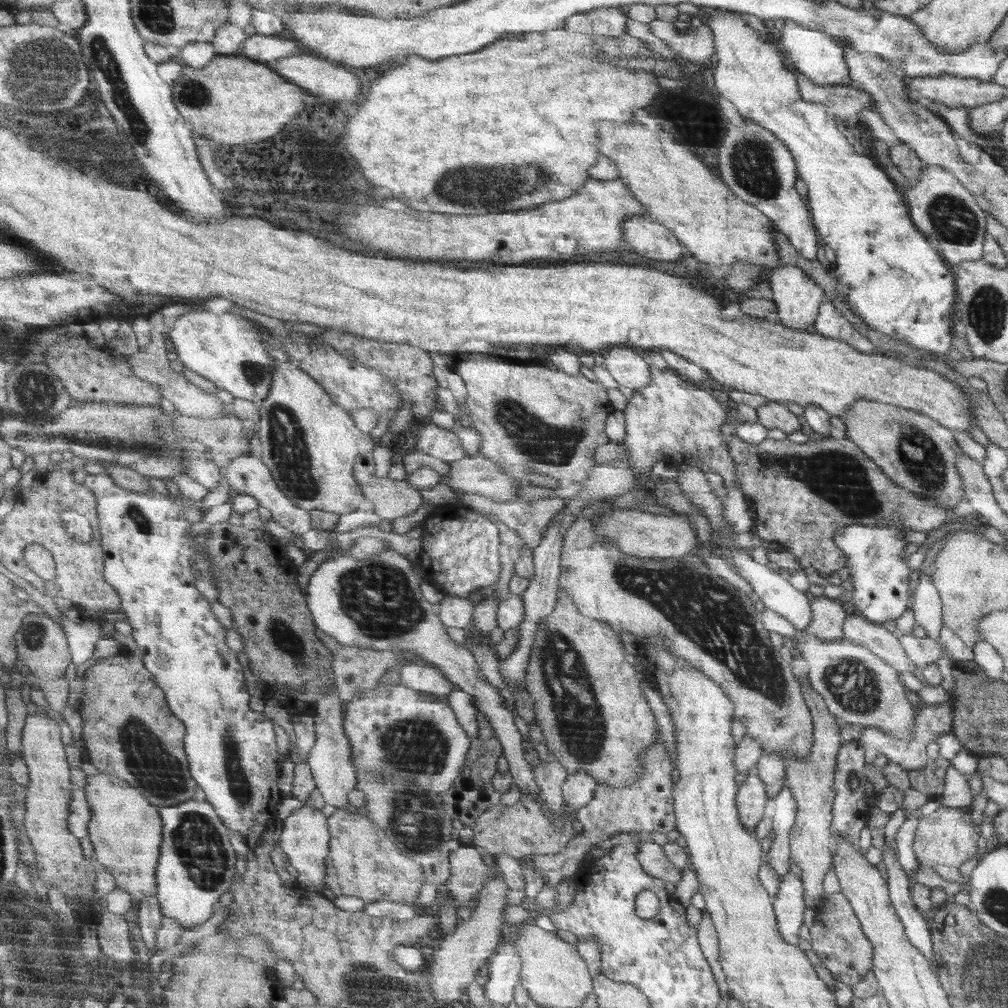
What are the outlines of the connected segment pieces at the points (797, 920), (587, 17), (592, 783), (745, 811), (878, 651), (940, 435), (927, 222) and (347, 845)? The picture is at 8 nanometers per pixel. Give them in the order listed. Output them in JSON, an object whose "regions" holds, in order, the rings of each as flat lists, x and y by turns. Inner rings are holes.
{"regions":[[[788,871,781,876,778,894,773,901,774,914,782,938,798,947,798,934,803,924,805,902,801,877]],[[616,6,596,8,590,13,580,13,579,15,571,16,571,18,567,20,567,29,574,32,599,34,609,37,623,37,628,34,628,20,630,20,628,9]],[[589,772,571,774,563,788,567,804,578,811,586,808,596,798,599,785,597,778]],[[754,773,748,774,739,788,737,798,739,816,748,831,754,831,756,824,762,820,767,800,766,789,760,777]],[[849,615,843,626,844,637,864,648,868,648,878,658,881,658,895,668,900,674,914,672,921,674,922,668,916,666,906,654,898,634,890,633,882,625,873,624,860,615]],[[864,398,857,400,842,420,846,425,844,437,857,444,900,488,954,511,963,503,963,480,957,471,956,455,964,452,949,428,921,412]],[[929,165,908,191,901,192,906,200,910,220,928,240,938,240,940,253,951,267,963,260,983,258,987,214,953,174,941,166]],[[337,809,329,817,329,824,332,840,327,884,336,896,357,896,363,898,368,905,382,900,406,902,423,910,420,894,422,886,427,884,423,864,406,856,380,824,368,815,345,809]]]}

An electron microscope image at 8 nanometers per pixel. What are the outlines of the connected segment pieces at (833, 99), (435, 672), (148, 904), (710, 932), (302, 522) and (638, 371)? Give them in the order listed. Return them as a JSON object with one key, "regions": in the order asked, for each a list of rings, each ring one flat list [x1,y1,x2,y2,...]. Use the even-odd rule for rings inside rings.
{"regions":[[[792,66,789,67,789,71,796,76,796,86,802,100,824,105,849,125,852,122,860,124,863,115,873,110,874,100,866,92,856,90,853,84,819,86]],[[406,662,402,667,403,683,408,687,436,697,450,697,454,691,452,681,441,669,432,665]],[[149,896,142,900,139,915,143,940,146,942,147,948,151,951,151,956,154,956,157,952,158,932,161,931,166,917,165,910,158,897]],[[706,909,702,911,702,921,700,921,697,927,697,939,700,945,700,950,704,954,704,958,708,960,710,968,712,968,712,974,716,978,718,986,720,986,720,992,725,994,725,999,729,997,727,994,727,982,725,979,725,974,723,973,719,958,719,942,717,937,717,932,712,922,709,912]],[[248,455,235,458,233,464,225,470,225,475,232,487,233,494,246,493,255,496,261,502,261,506,266,507,272,512,275,521,297,535,306,534,306,532,310,532,314,527,311,511,298,506,298,504,280,488,273,472,262,457]],[[614,347,604,354,604,367,618,384,634,391,652,384,652,363,647,354,632,347]]]}

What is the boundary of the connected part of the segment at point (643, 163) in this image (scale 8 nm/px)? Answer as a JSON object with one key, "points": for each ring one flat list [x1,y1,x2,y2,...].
{"points":[[604,122,602,126,600,126,600,138,602,138,602,148,604,148,603,154,609,157,612,157,612,160,616,161,616,164,619,164,619,172,622,179,626,181,626,184,629,184,629,187,632,189,632,192,636,195,636,198,639,198,644,204,644,208,648,210,647,217,630,217,628,221,625,222,625,240,628,240,627,244,632,244,632,246,628,246,629,250,632,252,638,252,638,254,642,254,642,256,646,256,646,258,654,258,654,260,662,260,662,262,678,262,678,260,682,261,684,259,684,254,687,250,691,251,691,254,697,258,700,264,717,264,717,265,730,265,736,262,745,262,751,261,752,264,758,264,760,266,765,266,768,270,774,269,778,266,779,254,777,251,777,246,775,242,771,239,773,238,773,230,775,230,774,223,758,208,755,208,754,205,748,204,748,201,742,200,740,197,737,197,735,193,731,191,731,188,728,188,727,185,723,183,723,180,720,178,716,178,698,158,696,158,696,153,692,148,686,148,678,138,676,138,676,134,672,134,672,132,664,132,662,130,661,133,656,136,656,132,654,130,650,130,648,126,640,123,640,122,629,122,628,124,621,124,620,122]]}

